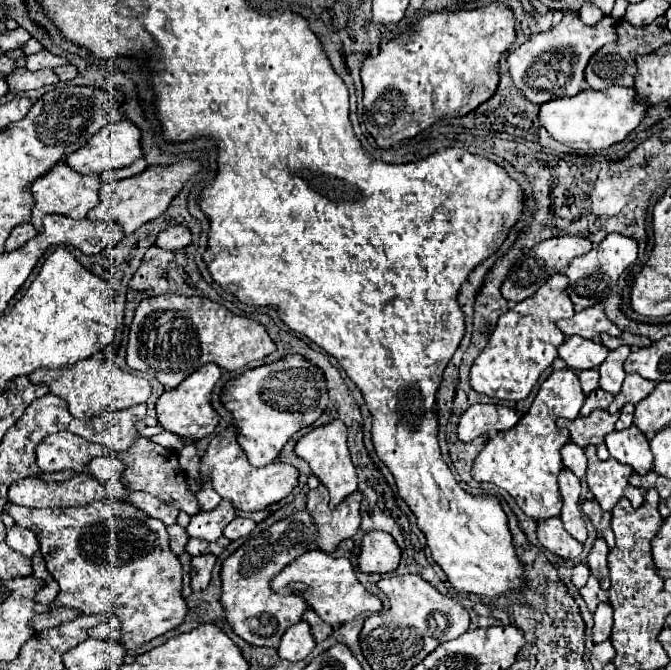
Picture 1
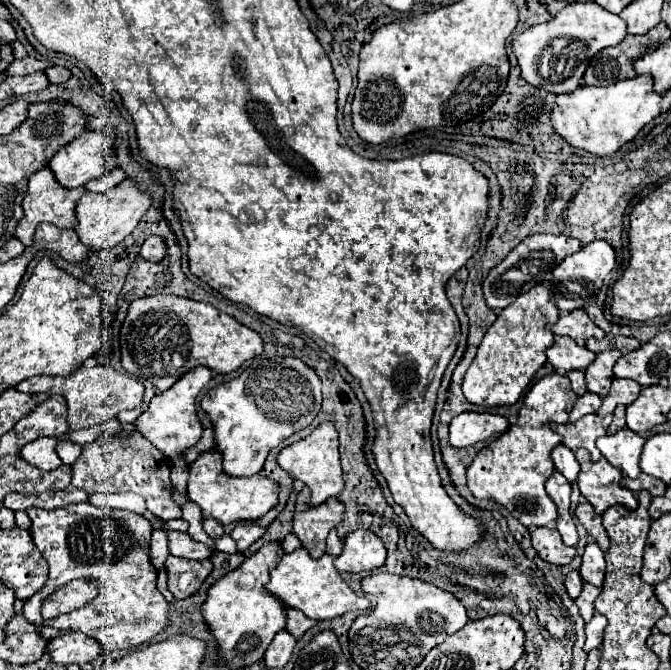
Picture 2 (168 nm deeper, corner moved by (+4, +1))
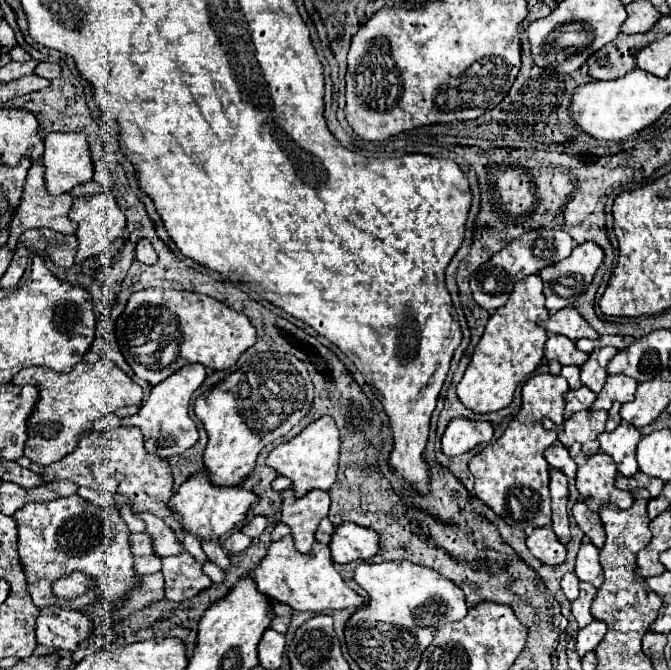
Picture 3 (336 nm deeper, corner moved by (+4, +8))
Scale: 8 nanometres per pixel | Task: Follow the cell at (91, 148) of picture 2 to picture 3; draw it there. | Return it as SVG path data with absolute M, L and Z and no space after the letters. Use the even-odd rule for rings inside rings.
M49 133L45 135L45 151L41 157L45 165L45 185L47 193L61 195L69 193L73 187L83 185L93 179L93 167L89 159L89 145L85 133Z

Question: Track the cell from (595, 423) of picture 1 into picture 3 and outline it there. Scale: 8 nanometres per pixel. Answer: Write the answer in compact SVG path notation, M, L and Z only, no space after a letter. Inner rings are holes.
M583 411L575 413L571 419L563 421L557 427L557 439L565 445L571 447L573 443L581 443L581 449L585 455L595 455L599 453L599 441L597 435L605 431L605 421L607 421L607 411Z

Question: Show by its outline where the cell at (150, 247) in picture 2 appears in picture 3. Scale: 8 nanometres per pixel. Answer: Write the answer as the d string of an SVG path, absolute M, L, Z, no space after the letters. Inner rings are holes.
M141 239L137 243L137 249L135 249L135 259L145 263L145 265L153 265L157 261L157 253L153 249L153 245L147 241L147 239Z

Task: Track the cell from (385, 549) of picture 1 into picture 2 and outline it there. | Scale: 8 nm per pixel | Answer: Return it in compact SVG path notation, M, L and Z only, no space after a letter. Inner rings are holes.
M355 530L345 538L341 556L335 560L339 572L369 572L385 564L387 550L371 530Z

